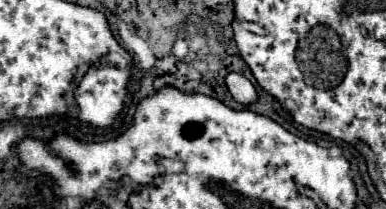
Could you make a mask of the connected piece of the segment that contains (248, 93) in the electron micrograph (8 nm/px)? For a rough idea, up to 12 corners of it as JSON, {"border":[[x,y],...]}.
{"border":[[225,76],[235,102],[249,106],[257,100],[255,86],[245,76]]}

